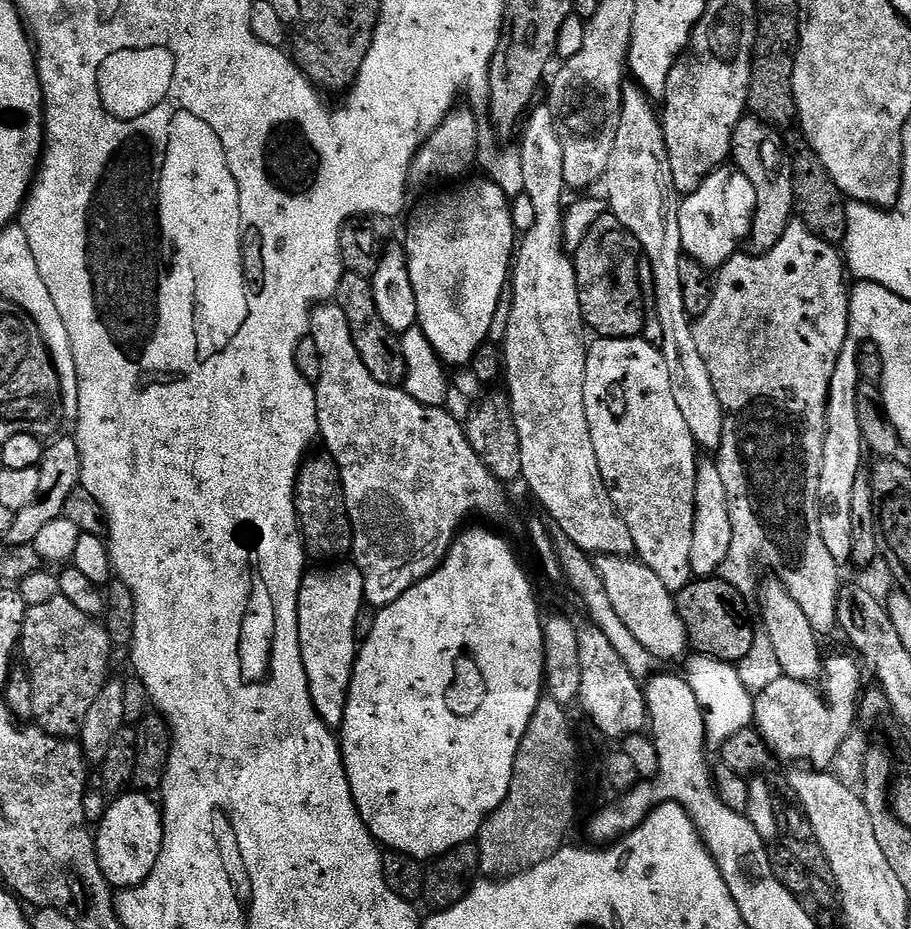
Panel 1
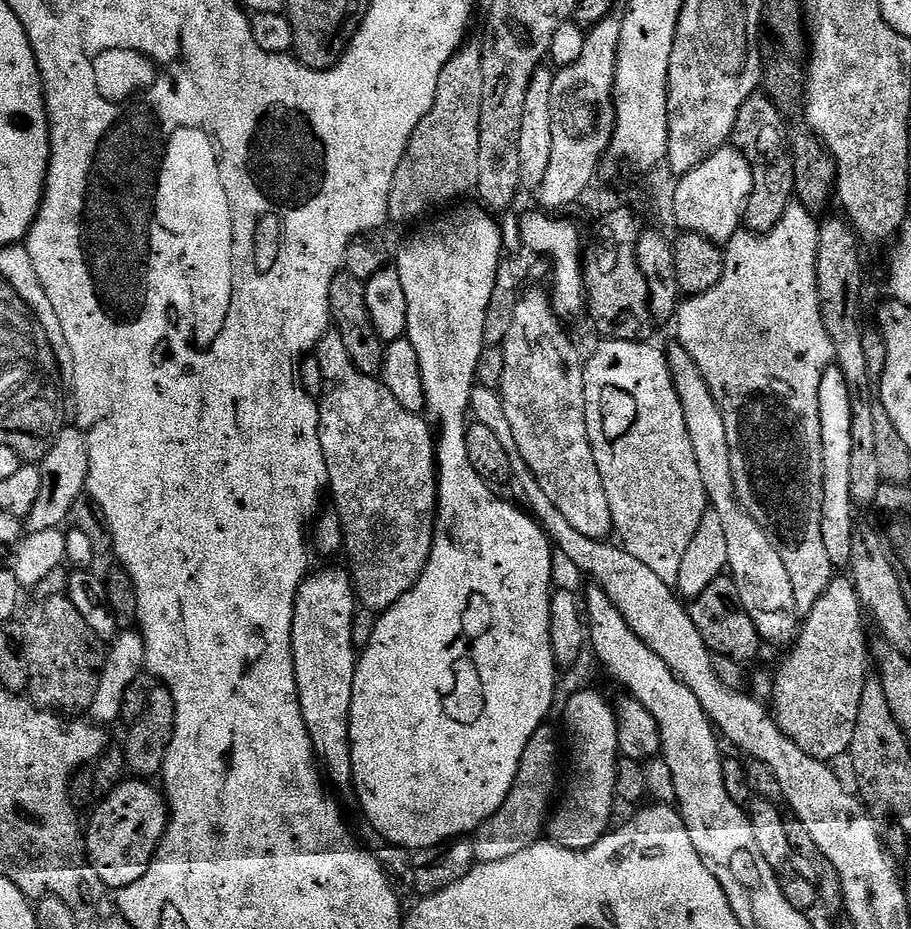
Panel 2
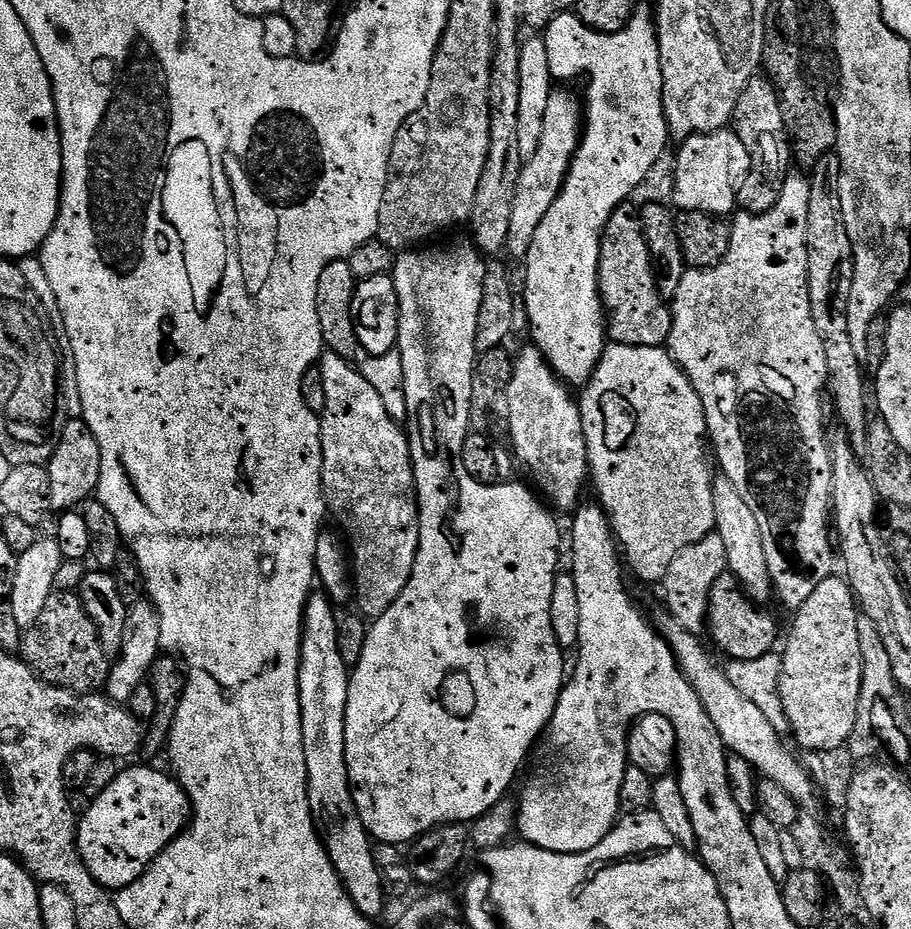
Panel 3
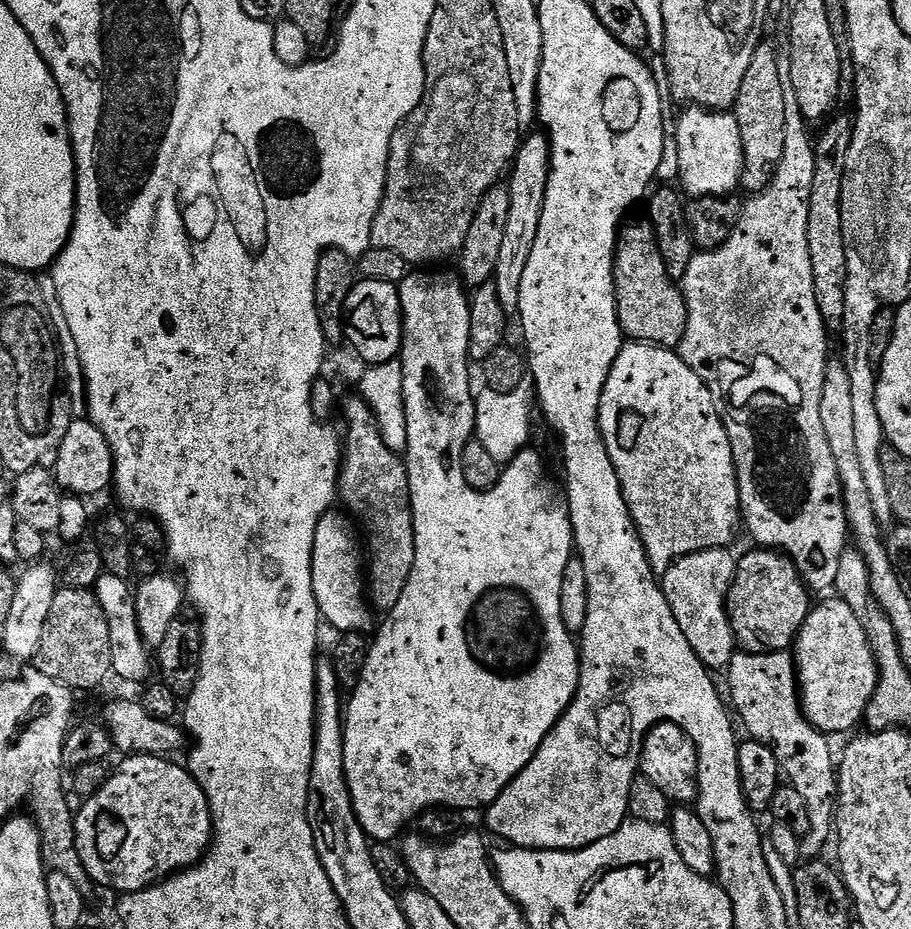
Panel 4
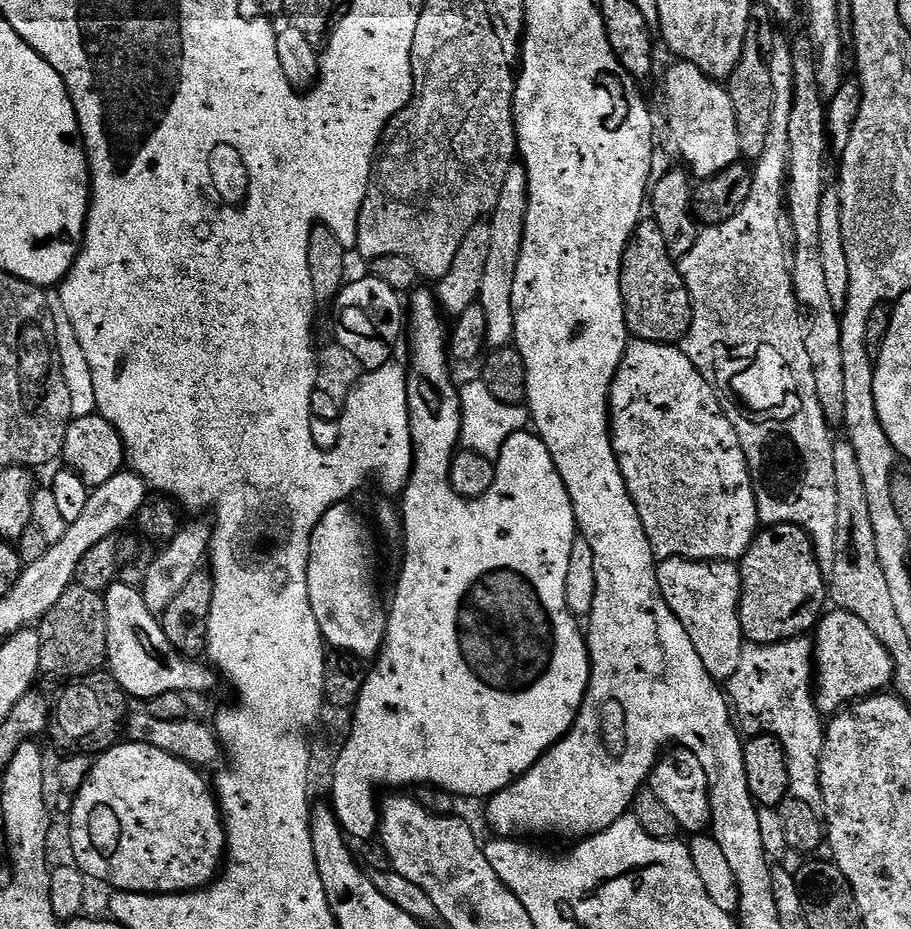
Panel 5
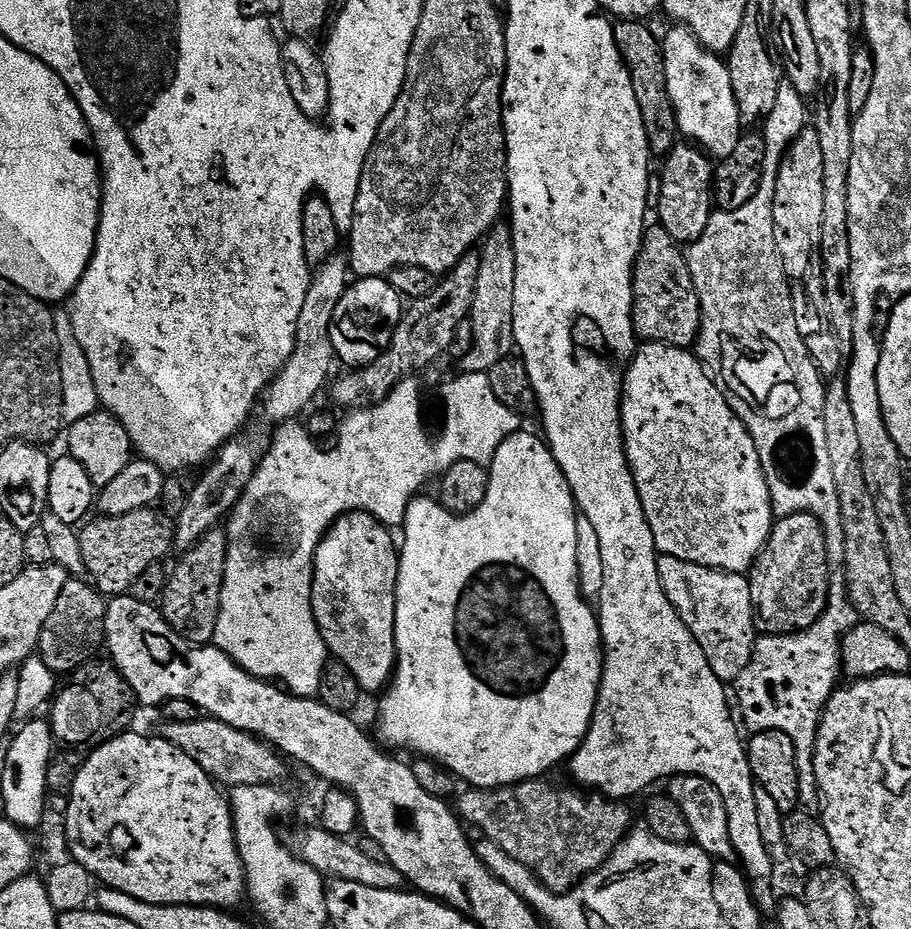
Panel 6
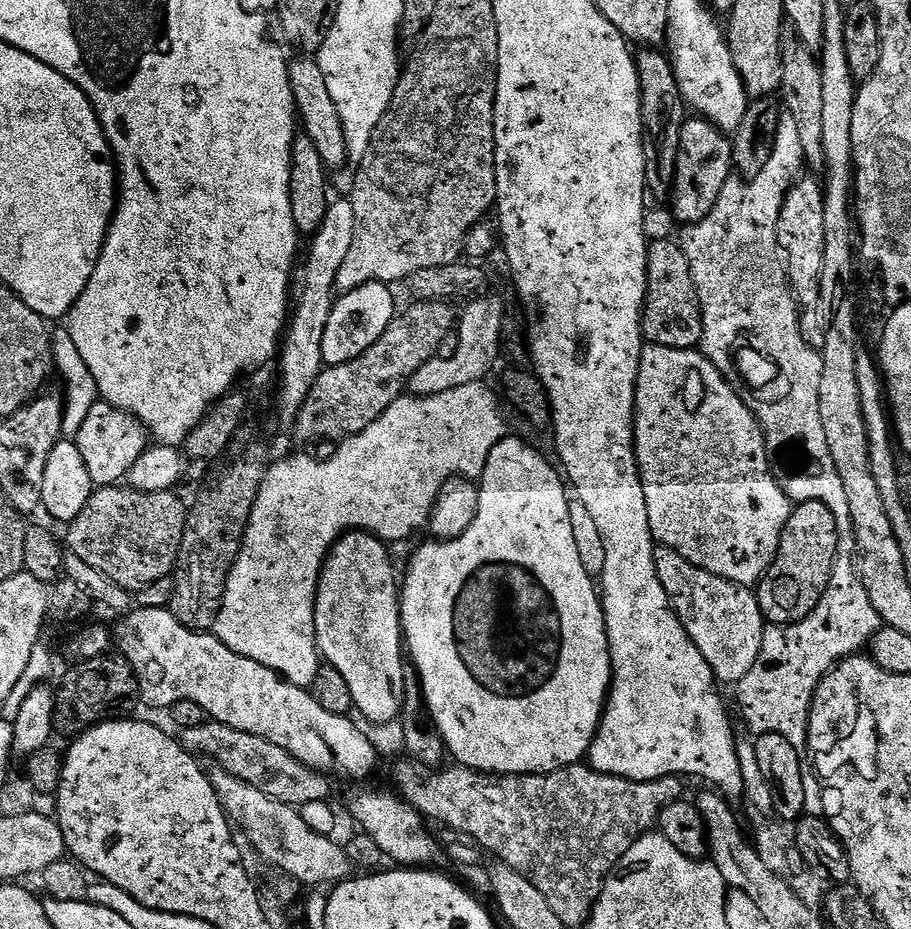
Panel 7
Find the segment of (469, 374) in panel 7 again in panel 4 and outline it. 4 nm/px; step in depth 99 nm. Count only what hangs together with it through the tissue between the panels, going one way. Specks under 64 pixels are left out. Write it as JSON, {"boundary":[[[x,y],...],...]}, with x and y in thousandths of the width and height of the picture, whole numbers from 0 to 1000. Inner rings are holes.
{"boundary":[[[600,145],[584,146],[574,152],[566,171],[560,182],[562,195],[555,198],[560,209],[560,236],[555,239],[555,257],[547,277],[542,298],[542,309],[551,330],[558,338],[565,337],[571,330],[573,295],[577,282],[582,282],[582,269],[586,269],[586,256],[591,256],[591,239],[595,239],[595,222],[602,199],[602,183],[606,180],[606,160]]]}

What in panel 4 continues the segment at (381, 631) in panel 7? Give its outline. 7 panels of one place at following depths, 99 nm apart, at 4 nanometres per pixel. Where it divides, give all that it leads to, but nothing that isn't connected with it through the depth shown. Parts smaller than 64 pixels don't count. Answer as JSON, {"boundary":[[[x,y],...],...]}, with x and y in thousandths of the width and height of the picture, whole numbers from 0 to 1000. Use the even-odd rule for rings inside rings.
{"boundary":[[[361,549],[349,562],[342,597],[345,644],[351,653],[352,664],[359,671],[361,667],[370,676],[370,681],[400,682],[408,672],[409,662],[402,640],[402,607],[397,602],[396,587],[395,590],[391,587],[391,577],[386,574],[387,561],[381,554],[378,555],[372,555],[369,549]]]}

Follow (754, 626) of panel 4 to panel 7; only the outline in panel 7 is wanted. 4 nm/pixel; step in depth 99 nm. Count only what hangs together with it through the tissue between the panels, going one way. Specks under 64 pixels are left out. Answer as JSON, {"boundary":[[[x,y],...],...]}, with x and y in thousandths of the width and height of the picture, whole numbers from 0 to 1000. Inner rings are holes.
{"boundary":[[[900,538],[874,543],[858,571],[854,596],[829,634],[830,647],[844,673],[874,672],[902,648],[915,614],[920,592],[920,566],[911,545]]]}

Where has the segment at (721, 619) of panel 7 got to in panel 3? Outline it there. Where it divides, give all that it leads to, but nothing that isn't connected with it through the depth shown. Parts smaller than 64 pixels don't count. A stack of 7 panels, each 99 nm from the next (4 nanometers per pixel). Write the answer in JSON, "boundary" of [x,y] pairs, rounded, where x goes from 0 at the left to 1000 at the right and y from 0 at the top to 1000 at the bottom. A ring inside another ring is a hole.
{"boundary":[[[785,575],[775,578],[771,583],[762,583],[762,588],[753,588],[744,601],[735,607],[735,614],[727,625],[729,646],[733,649],[732,658],[741,664],[742,668],[753,678],[768,682],[774,679],[777,670],[777,640],[784,635],[784,626],[799,610],[797,601],[797,583]]]}

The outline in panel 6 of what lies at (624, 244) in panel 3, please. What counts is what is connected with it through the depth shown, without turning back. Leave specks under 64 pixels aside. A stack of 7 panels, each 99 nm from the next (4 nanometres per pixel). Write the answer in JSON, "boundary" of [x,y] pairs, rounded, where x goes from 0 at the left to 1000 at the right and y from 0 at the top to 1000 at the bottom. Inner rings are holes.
{"boundary":[[[711,243],[707,248],[707,259],[694,287],[694,356],[704,367],[714,370],[733,370],[738,375],[759,376],[768,360],[768,322],[762,308],[762,299],[755,290],[752,268],[742,262],[731,248],[723,243]]]}

